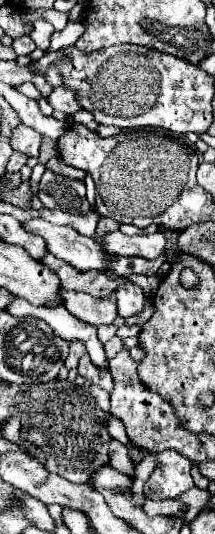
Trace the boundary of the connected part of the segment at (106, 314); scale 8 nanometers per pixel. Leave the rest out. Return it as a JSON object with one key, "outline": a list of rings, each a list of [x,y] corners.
{"outline":[[[60,291],[60,299],[64,307],[82,319],[88,325],[102,325],[102,323],[114,323],[118,311],[116,311],[116,299],[106,297],[106,299],[96,299],[88,293],[80,291]]]}

